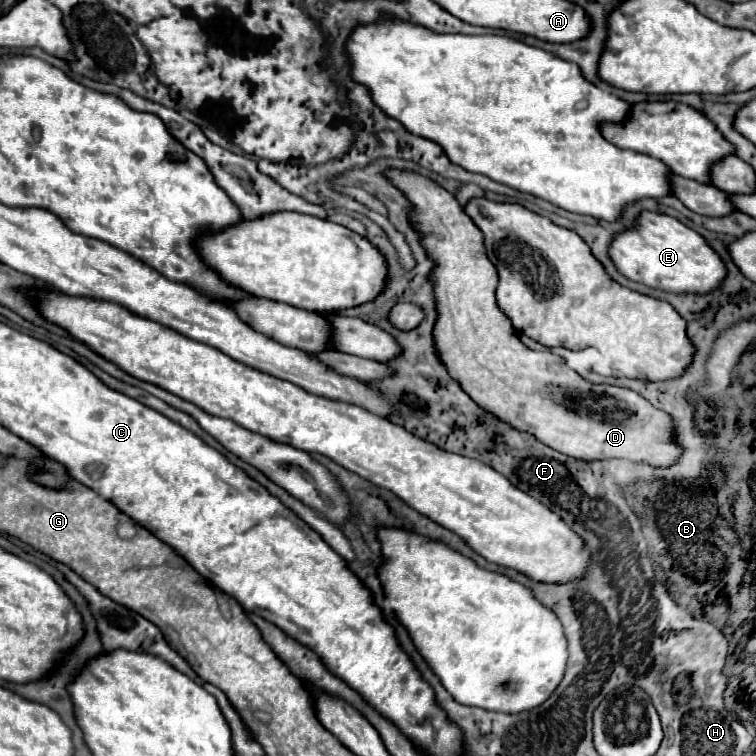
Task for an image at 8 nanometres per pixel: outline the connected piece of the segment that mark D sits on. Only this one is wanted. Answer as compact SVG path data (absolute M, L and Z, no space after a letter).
M391 170L387 172L387 176L411 200L413 224L419 228L419 232L423 232L423 244L437 264L433 270L435 300L439 310L439 318L435 324L435 348L439 352L441 362L447 366L449 374L477 404L481 404L487 412L495 414L497 418L509 422L513 428L531 432L543 444L571 458L621 458L633 464L649 464L651 468L669 468L677 464L677 460L683 456L683 446L677 442L675 422L667 412L655 408L649 400L645 400L641 394L633 390L609 384L593 386L585 382L577 372L573 372L559 356L551 352L533 352L519 340L515 328L511 326L511 320L497 306L495 290L499 276L497 268L485 254L483 234L473 224L473 220L469 220L469 216L459 206L453 194L449 194L439 184L419 174Z

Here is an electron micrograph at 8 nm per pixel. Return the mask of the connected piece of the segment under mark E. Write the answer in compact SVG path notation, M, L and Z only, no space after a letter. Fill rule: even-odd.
M643 212L635 230L627 230L613 240L611 258L617 270L629 280L671 294L705 296L715 292L727 276L723 260L707 240L667 214Z

